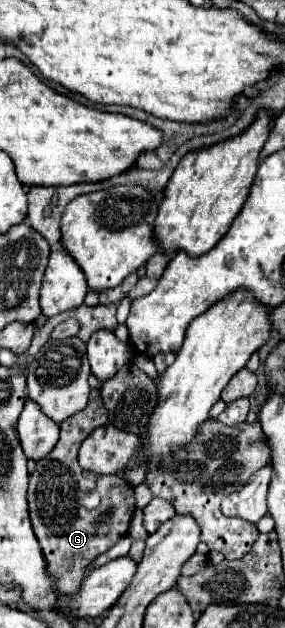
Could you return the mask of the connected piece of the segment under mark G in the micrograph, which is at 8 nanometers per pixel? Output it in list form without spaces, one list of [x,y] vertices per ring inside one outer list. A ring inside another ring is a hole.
[[[97,393],[97,399],[91,397],[91,401],[87,403],[87,407],[83,411],[79,411],[77,415],[65,419],[65,423],[61,423],[61,437],[57,441],[57,445],[53,447],[53,451],[39,459],[37,461],[37,467],[35,471],[31,473],[29,477],[29,493],[27,493],[27,501],[29,501],[29,515],[31,515],[31,525],[33,525],[33,531],[35,531],[35,537],[39,539],[41,543],[41,549],[45,553],[45,559],[49,563],[49,569],[53,569],[53,577],[57,579],[57,587],[61,593],[65,593],[67,597],[73,597],[79,587],[81,587],[81,575],[85,571],[85,567],[101,553],[105,553],[107,549],[111,549],[119,537],[123,537],[129,529],[129,521],[133,517],[133,511],[135,511],[135,497],[133,497],[133,489],[131,487],[125,487],[123,479],[121,477],[103,477],[103,475],[95,475],[95,473],[89,473],[85,469],[79,467],[77,463],[77,451],[83,443],[83,439],[99,425],[105,425],[107,423],[107,409]],[[97,491],[101,495],[101,505],[95,507],[95,509],[89,509],[85,507],[85,497],[89,493]],[[105,509],[111,509],[111,519],[105,523],[105,525],[93,525],[97,521],[97,517],[105,511]]]

